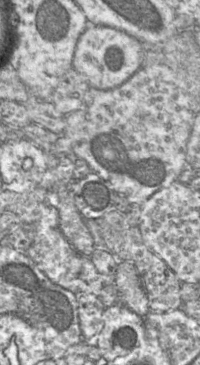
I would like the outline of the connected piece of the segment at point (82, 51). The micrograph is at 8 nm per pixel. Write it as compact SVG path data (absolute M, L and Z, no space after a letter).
M90 24L78 39L72 67L85 77L90 87L107 90L128 81L140 68L143 54L143 43L126 32L110 26Z

